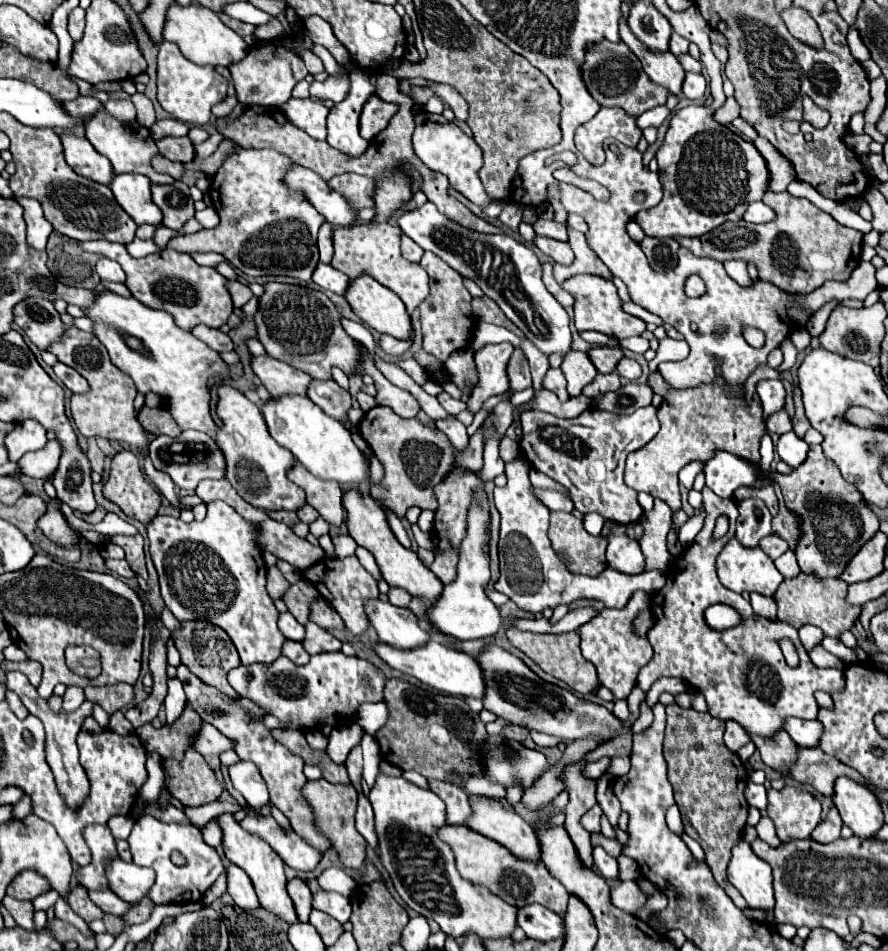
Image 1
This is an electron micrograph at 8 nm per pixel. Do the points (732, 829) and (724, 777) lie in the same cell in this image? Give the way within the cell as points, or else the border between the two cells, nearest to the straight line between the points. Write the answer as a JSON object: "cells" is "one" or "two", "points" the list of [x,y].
{"cells":"one","points":[[732,811]]}

